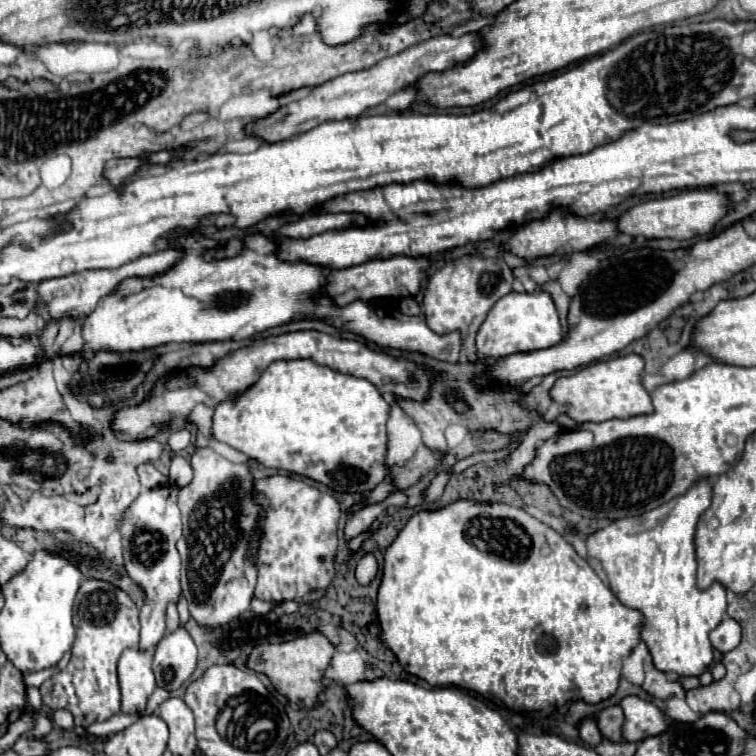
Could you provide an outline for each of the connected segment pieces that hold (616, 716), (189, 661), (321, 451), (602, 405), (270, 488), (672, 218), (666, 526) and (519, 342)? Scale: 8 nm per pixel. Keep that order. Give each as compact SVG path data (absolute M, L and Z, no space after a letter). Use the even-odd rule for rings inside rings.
M609 706L599 712L597 726L603 738L611 742L621 742L621 724L623 724L623 710L619 706Z
M185 598L179 600L177 608L179 608L181 626L173 634L163 636L163 640L157 644L155 656L153 656L153 674L155 674L157 686L161 686L165 690L177 690L193 674L195 664L197 664L197 646L193 644L193 638L189 636L189 632L185 632L185 624L189 622L189 610L187 610Z
M279 360L269 364L261 378L237 400L215 406L213 438L247 454L265 468L307 476L335 492L369 494L391 472L385 462L389 412L391 404L365 378L335 372L311 360Z
M637 354L593 362L571 376L561 376L551 388L551 396L555 402L567 402L571 406L567 416L577 422L605 422L613 418L651 414L653 402L643 386L643 368L645 360Z
M279 474L253 480L253 502L263 508L255 556L255 598L267 602L293 600L297 604L321 600L335 578L335 554L339 546L337 526L341 516L339 502L297 478Z
M691 188L681 190L669 198L661 200L647 200L619 216L619 230L633 236L647 236L647 238L673 238L673 240L687 240L693 236L709 234L717 222L731 210L733 200L729 194L711 190L711 188Z
M701 478L685 494L641 516L615 520L585 540L589 554L603 564L613 594L627 608L639 610L645 616L641 638L653 656L653 664L663 672L677 672L679 676L699 676L713 662L713 646L709 642L709 632L723 620L727 610L725 588L719 582L715 582L707 590L701 590L695 578L697 574L695 528L699 516L711 506L711 500L713 500L711 482L707 478Z
M545 290L535 292L511 292L503 296L487 314L483 320L479 332L477 332L477 352L483 358L505 358L517 352L533 352L533 350L545 350L563 340L563 330L559 322L559 312Z

